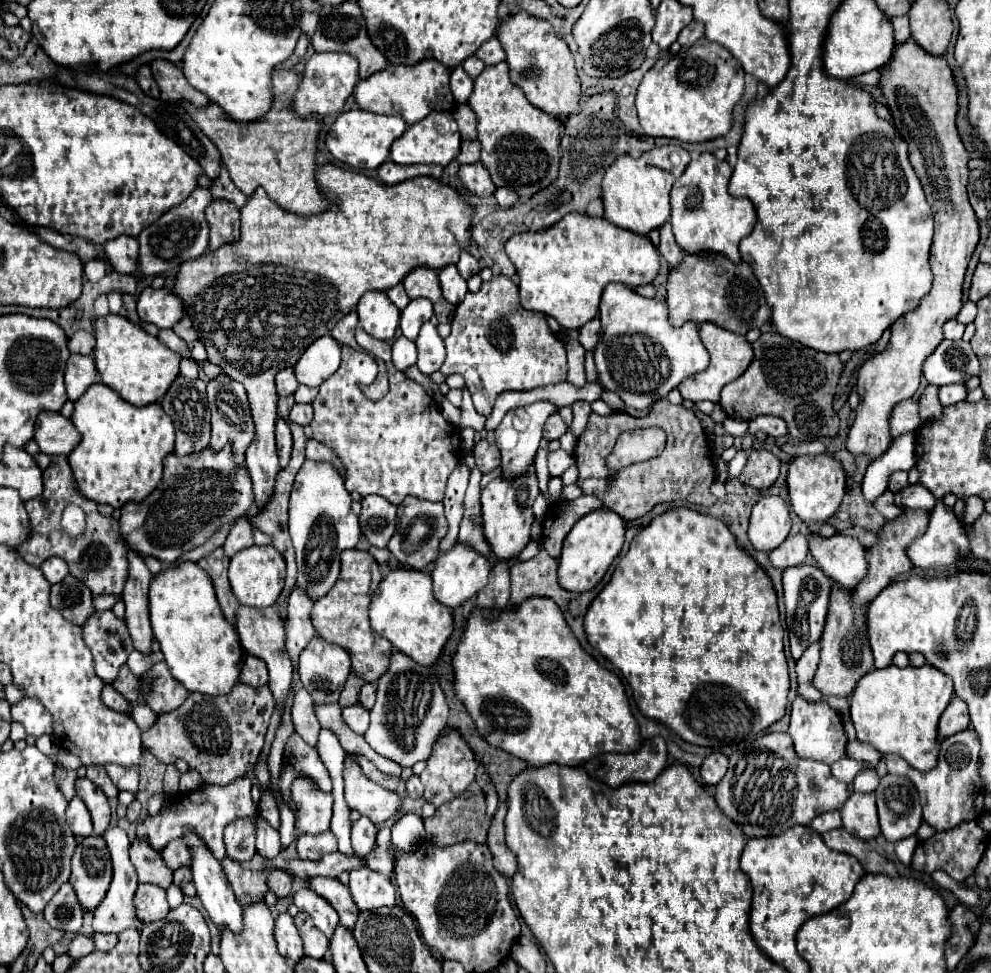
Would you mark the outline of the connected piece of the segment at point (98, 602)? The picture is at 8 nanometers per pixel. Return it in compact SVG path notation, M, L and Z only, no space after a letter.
M94 596L94 608L96 610L110 610L122 596Z

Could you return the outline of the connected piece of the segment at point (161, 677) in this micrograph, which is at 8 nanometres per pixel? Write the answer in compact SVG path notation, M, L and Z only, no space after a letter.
M166 662L154 664L148 674L152 678L152 690L148 692L146 704L154 712L158 712L158 714L170 712L170 710L178 708L186 700L188 690L170 674Z

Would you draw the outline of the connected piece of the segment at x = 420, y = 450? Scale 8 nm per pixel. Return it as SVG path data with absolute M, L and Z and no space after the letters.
M360 326L356 328L356 342L370 354L384 360L388 378L390 378L390 392L380 400L370 400L364 396L364 392L360 390L360 386L356 382L348 380L348 376L340 374L340 370L334 372L334 376L330 376L320 386L320 392L318 392L316 400L312 402L314 420L310 426L314 430L314 440L332 444L332 450L344 462L348 492L358 492L360 496L378 494L378 496L386 498L388 502L392 502L394 506L398 506L406 496L416 496L416 498L430 500L430 502L442 502L446 480L460 462L460 436L458 436L456 428L440 414L438 406L430 406L432 398L428 396L428 392L414 380L406 378L392 364L388 342L372 338Z

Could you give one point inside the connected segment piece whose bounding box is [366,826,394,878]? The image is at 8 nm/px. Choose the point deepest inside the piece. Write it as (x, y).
(380, 859)

